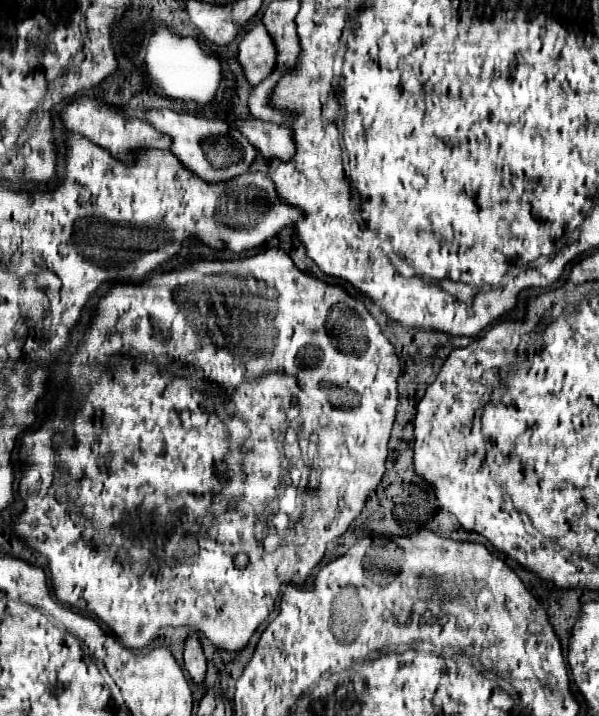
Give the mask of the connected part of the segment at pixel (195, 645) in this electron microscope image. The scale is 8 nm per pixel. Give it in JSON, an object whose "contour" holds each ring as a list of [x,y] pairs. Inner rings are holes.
{"contour":[[[192,634],[186,640],[186,648],[184,648],[184,668],[188,670],[190,678],[194,684],[204,686],[204,678],[206,678],[206,658],[202,652],[202,646],[198,642],[198,636]]]}

